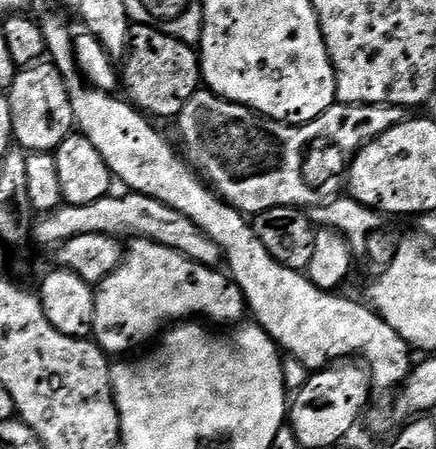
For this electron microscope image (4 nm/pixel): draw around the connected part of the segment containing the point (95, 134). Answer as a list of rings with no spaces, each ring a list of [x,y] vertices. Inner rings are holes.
[[[48,16],[39,21],[39,26],[48,46],[47,59],[66,82],[72,119],[79,135],[87,138],[94,150],[102,154],[102,162],[106,162],[113,177],[119,183],[121,180],[128,192],[149,196],[172,210],[178,210],[180,214],[186,214],[194,226],[214,238],[226,264],[228,260],[227,271],[231,279],[242,290],[251,319],[276,345],[287,355],[298,358],[298,362],[309,370],[323,370],[337,362],[355,358],[366,365],[372,387],[377,393],[403,385],[414,367],[413,353],[379,312],[367,303],[359,304],[356,300],[340,296],[344,294],[318,290],[318,286],[314,286],[304,272],[282,266],[282,262],[278,262],[270,250],[262,246],[249,217],[217,195],[189,167],[185,157],[172,149],[171,142],[152,125],[155,123],[145,113],[127,99],[119,100],[119,95],[93,88],[85,80],[76,61],[74,32],[68,29],[62,17]]]

